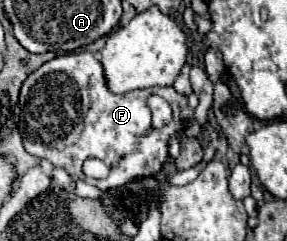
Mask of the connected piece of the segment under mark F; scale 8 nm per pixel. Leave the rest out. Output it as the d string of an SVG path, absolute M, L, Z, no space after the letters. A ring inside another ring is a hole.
M80 50L56 56L26 78L20 90L22 114L18 128L24 140L24 148L32 156L44 158L56 168L64 168L74 180L84 180L106 190L132 180L156 176L160 172L168 158L172 136L188 128L188 122L180 116L186 104L188 96L176 92L172 86L154 86L126 94L112 94L106 86L102 62L94 56L94 52ZM150 94L168 98L168 104L174 112L174 118L168 126L152 126L152 114L146 106ZM86 158L100 158L110 168L114 168L114 172L110 172L106 180L86 178L82 172L82 162Z

